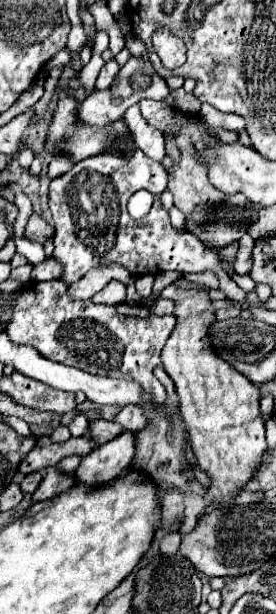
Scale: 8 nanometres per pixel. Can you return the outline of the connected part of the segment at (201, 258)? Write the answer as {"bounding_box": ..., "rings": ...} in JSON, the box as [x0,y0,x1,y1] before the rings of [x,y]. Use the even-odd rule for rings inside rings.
{"bounding_box":[49,133,259,303],"rings":[[[127,133],[125,141],[133,145],[131,153],[119,149],[105,149],[105,153],[97,153],[87,157],[71,171],[61,177],[55,177],[49,185],[49,209],[55,223],[53,235],[53,259],[63,265],[61,279],[65,283],[73,283],[81,279],[89,269],[97,265],[123,265],[133,277],[143,273],[157,275],[159,271],[181,271],[181,273],[197,273],[197,271],[213,271],[219,279],[219,291],[223,291],[229,299],[241,303],[259,303],[257,295],[247,295],[237,287],[235,281],[223,271],[221,259],[211,249],[203,247],[197,237],[181,235],[173,229],[169,221],[169,213],[163,209],[159,195],[167,187],[167,173],[161,163],[149,159]],[[147,189],[157,199],[153,209],[143,219],[131,219],[127,213],[127,199],[139,191]]]}

